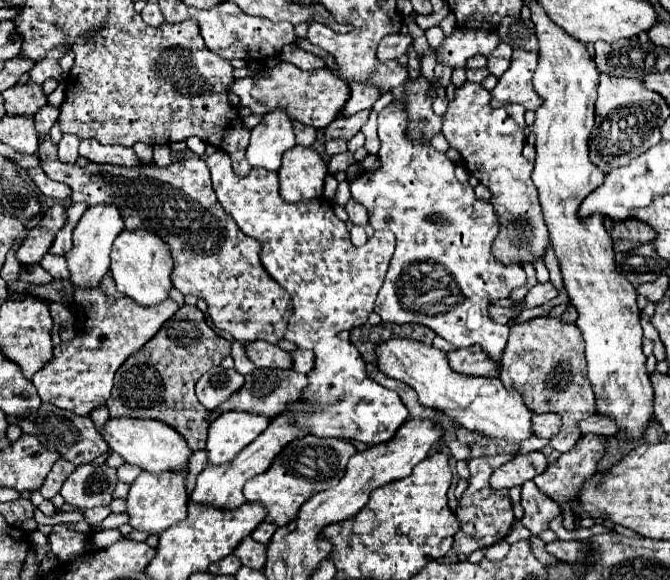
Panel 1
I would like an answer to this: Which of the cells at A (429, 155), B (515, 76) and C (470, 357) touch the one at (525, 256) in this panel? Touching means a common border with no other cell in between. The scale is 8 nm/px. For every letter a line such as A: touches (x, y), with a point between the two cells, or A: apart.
A: touches (497, 237)
B: touches (505, 105)
C: apart

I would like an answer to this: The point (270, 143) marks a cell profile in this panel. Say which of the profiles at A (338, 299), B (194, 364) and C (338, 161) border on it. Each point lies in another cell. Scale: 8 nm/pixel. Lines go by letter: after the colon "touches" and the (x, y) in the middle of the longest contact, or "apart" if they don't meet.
A: touches (264, 168)
B: apart
C: apart

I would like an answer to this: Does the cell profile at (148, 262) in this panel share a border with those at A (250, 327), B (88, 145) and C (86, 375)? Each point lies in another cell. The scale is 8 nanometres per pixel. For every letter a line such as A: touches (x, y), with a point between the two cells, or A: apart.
A: touches (164, 242)
B: apart
C: touches (143, 304)

